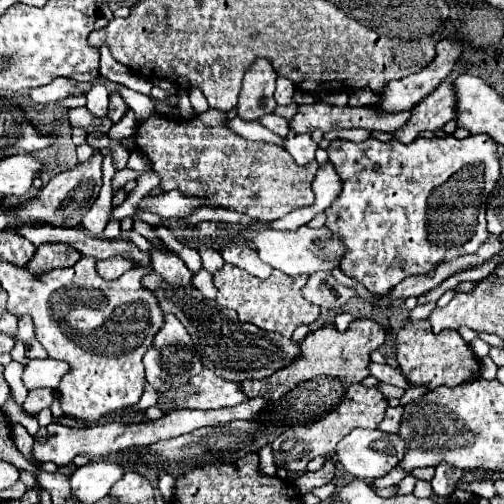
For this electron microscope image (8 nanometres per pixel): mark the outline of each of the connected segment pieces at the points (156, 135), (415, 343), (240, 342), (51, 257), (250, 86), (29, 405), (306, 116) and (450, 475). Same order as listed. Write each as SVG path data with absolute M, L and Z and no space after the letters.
M209 109L201 113L197 119L189 119L189 121L179 117L171 119L167 115L153 113L153 117L145 119L137 127L137 133L135 133L137 147L141 149L141 153L149 157L153 171L161 177L163 191L179 189L185 195L207 197L209 201L221 205L223 209L233 209L265 223L281 219L293 209L313 205L315 197L311 191L311 181L315 177L315 171L319 169L317 161L311 161L309 165L297 165L281 145L247 141L235 135L233 131L229 131L223 121L225 121L225 113L219 113L217 109Z
M407 321L397 333L397 361L411 385L457 387L479 377L479 361L457 331L433 333L429 321Z
M151 272L142 280L145 289L155 292L155 297L165 313L173 313L185 325L187 333L193 339L197 355L201 357L203 367L211 369L217 377L243 383L247 379L265 379L275 371L291 365L301 355L301 345L293 339L285 339L279 333L263 331L251 323L237 319L237 313L231 309L219 307L213 299L203 297L197 289L181 289L179 285L169 285L159 273Z
M39 245L33 259L27 263L27 269L31 273L45 273L57 267L73 267L73 263L79 261L77 249L69 249L69 245Z
M255 59L245 77L243 77L243 89L239 95L237 111L239 117L245 121L257 121L263 115L269 115L275 111L275 69L267 59Z
M33 389L33 391L29 391L29 397L27 397L23 407L29 413L39 413L41 409L51 407L53 399L55 399L55 391L53 389Z
M311 103L299 107L299 113L289 121L289 127L297 133L311 133L315 129L353 129L361 127L367 131L397 131L409 121L411 111L387 113L375 107L335 107L327 103Z
M441 463L435 467L435 477L431 481L433 485L433 491L439 495L439 497L449 497L453 491L455 491L455 483L463 477L463 471L449 465L449 463Z

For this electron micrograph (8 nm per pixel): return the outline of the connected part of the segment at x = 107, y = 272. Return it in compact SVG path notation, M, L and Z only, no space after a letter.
M111 257L111 259L105 259L105 261L97 261L97 273L111 281L111 279L119 279L125 271L133 269L133 261L129 259L123 259L123 257Z

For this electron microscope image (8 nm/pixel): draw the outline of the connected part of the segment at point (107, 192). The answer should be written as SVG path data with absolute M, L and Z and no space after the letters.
M101 151L105 161L103 161L103 187L99 191L99 197L97 201L93 203L93 207L87 211L87 215L83 217L83 227L85 231L91 235L91 237L103 237L103 229L107 225L107 221L111 219L111 181L113 181L113 175L115 175L115 167L113 167L113 161L111 161L111 155L109 151Z

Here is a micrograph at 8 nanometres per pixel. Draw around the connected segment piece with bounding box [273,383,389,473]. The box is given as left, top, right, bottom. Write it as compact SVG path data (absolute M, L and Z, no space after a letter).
M361 383L351 385L345 393L345 399L341 401L341 405L327 413L325 417L319 417L317 421L309 423L309 425L297 425L297 427L289 427L285 433L281 433L275 441L273 441L273 457L275 457L275 465L285 469L285 471L305 471L307 463L319 455L327 457L331 453L335 453L337 443L349 435L355 427L367 427L367 429L377 429L377 425L383 421L385 417L385 409L389 407L387 399L383 397L383 393L377 387L363 387Z

